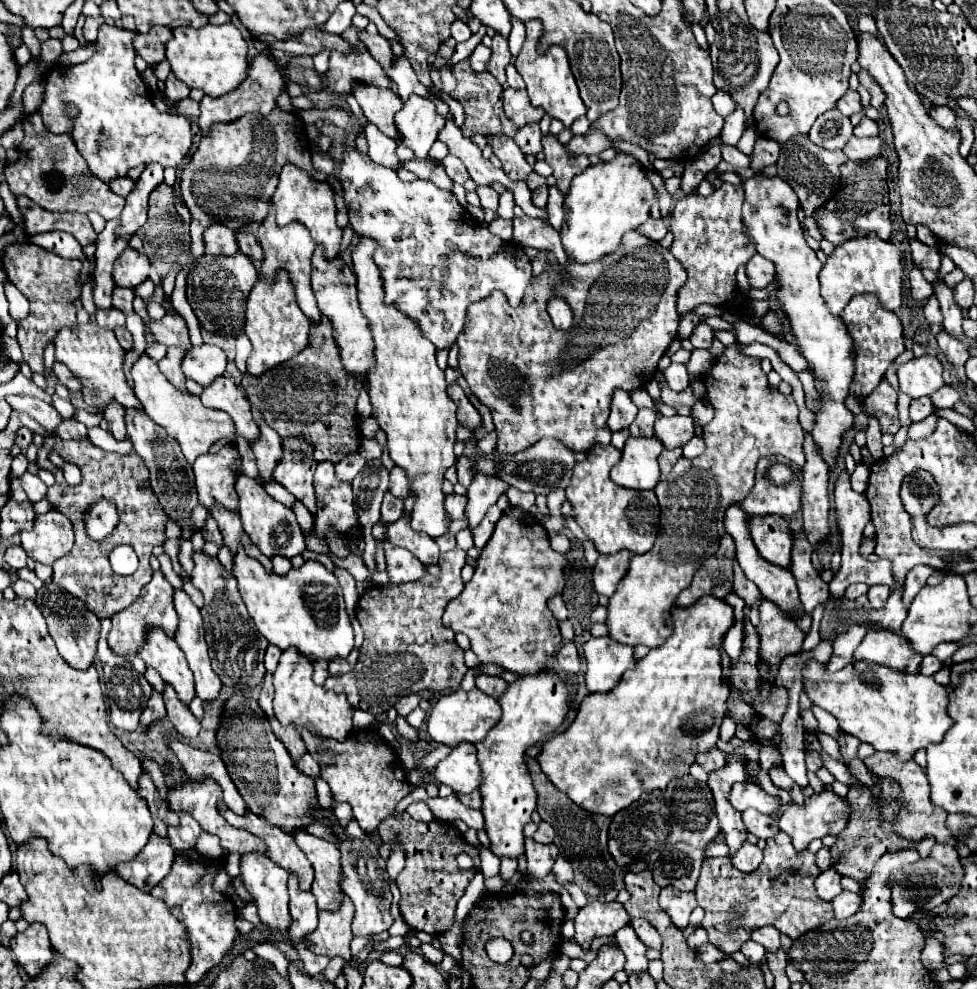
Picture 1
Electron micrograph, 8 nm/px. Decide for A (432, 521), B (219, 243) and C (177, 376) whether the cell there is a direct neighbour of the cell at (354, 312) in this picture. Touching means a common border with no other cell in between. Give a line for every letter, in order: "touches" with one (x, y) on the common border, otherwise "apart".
A: touches (367, 321)
B: apart
C: apart

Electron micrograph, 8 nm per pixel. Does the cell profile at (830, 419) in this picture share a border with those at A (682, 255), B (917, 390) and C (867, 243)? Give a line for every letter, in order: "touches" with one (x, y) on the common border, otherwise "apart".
A: touches (743, 222)
B: apart
C: touches (823, 296)

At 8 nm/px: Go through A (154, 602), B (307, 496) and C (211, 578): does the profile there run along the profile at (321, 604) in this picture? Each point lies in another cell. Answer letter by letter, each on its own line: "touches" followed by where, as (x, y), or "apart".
A: apart
B: apart
C: touches (248, 611)

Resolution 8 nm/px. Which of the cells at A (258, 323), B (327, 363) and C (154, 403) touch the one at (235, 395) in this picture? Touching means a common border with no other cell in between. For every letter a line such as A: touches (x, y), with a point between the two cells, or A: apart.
A: apart
B: touches (245, 395)
C: touches (220, 410)

